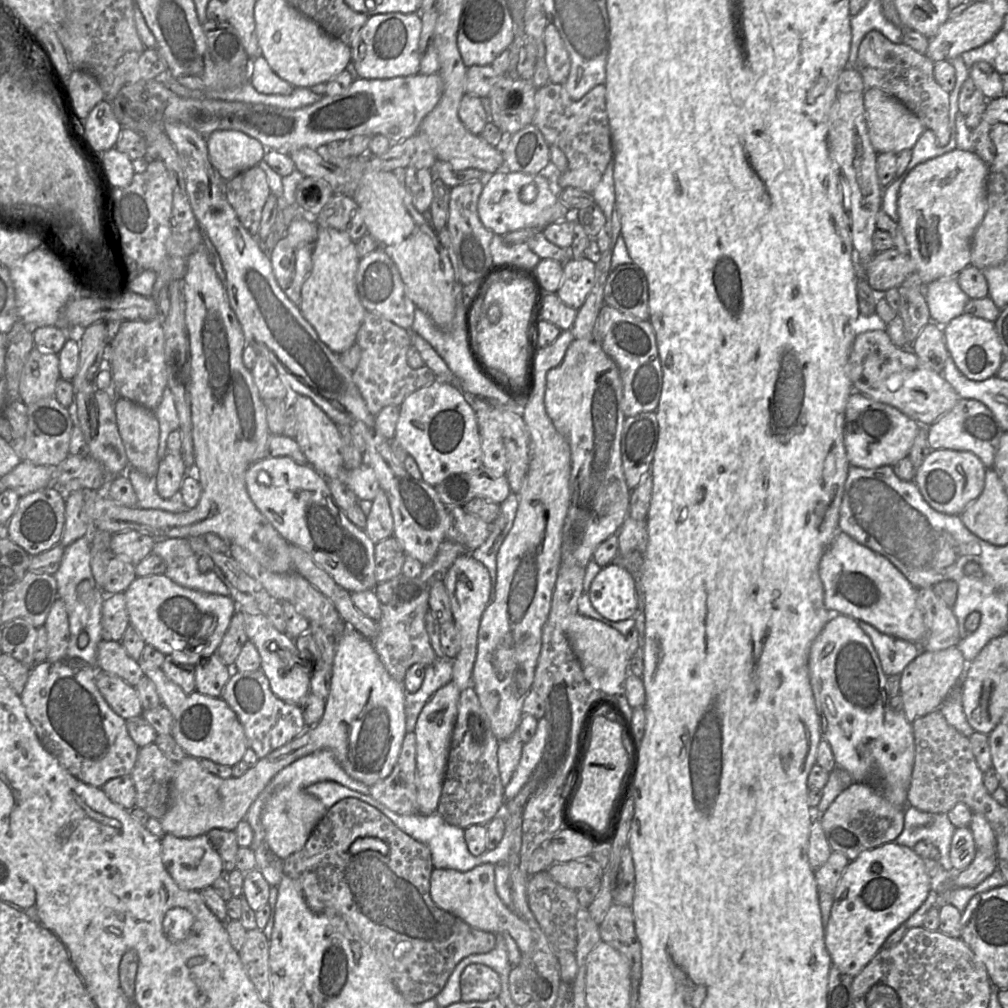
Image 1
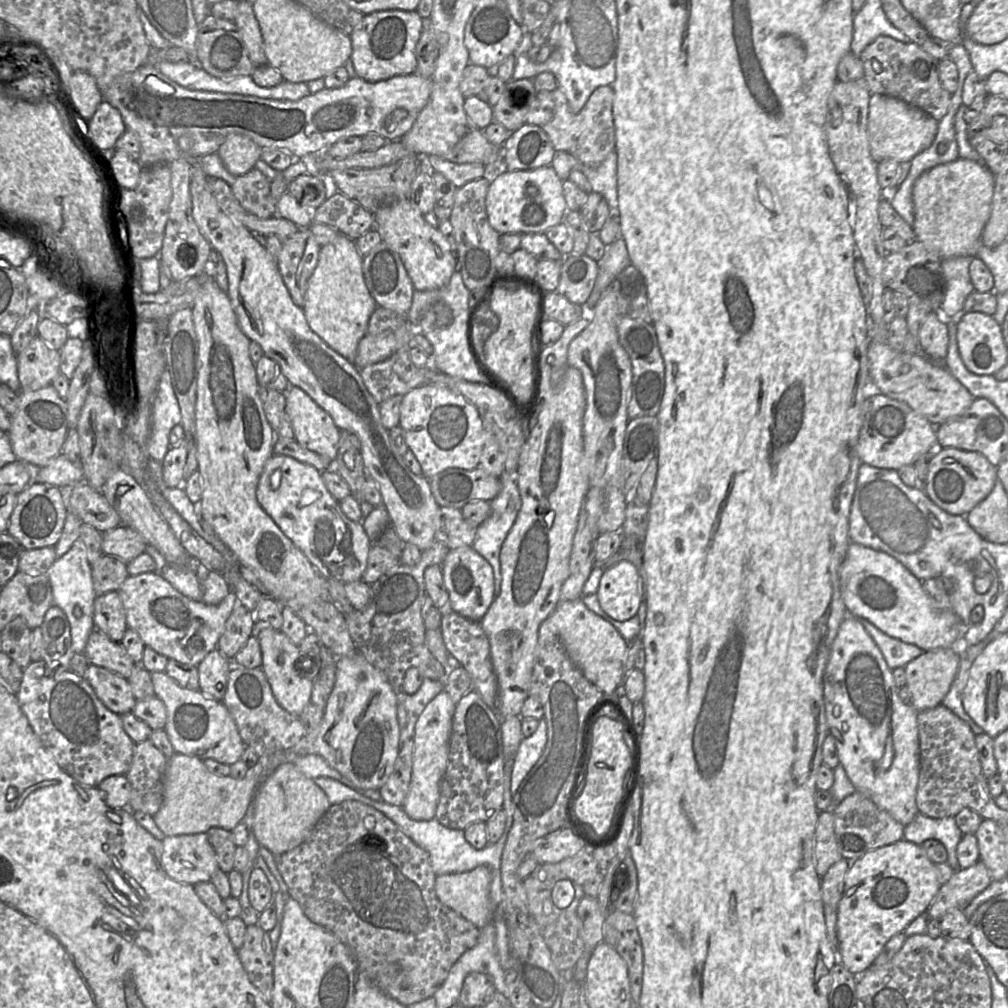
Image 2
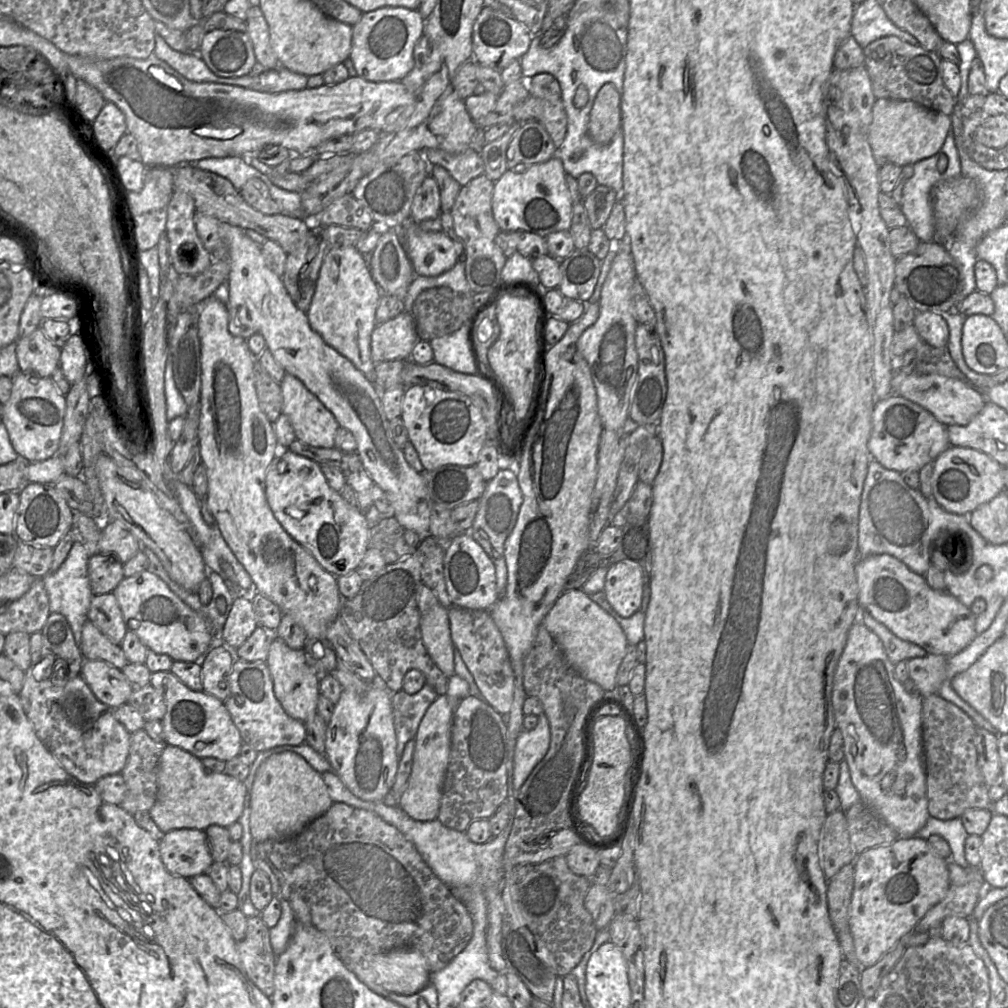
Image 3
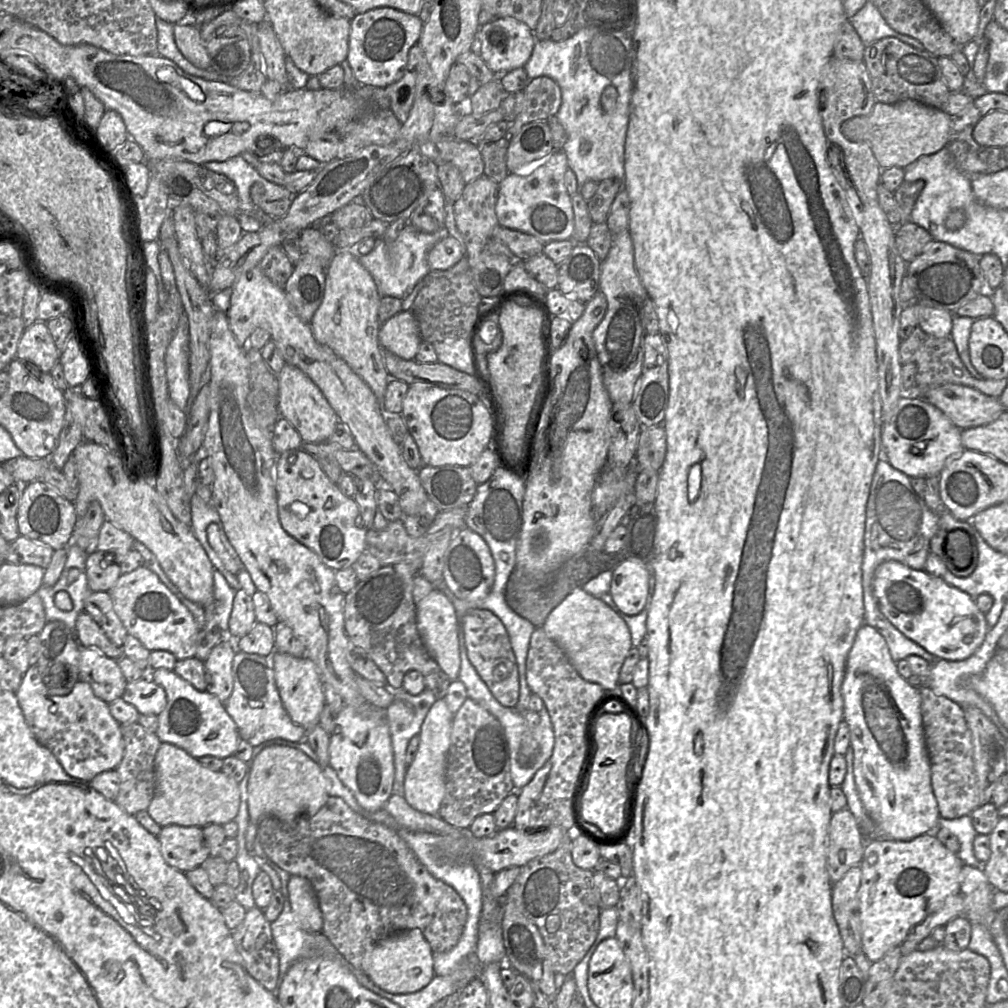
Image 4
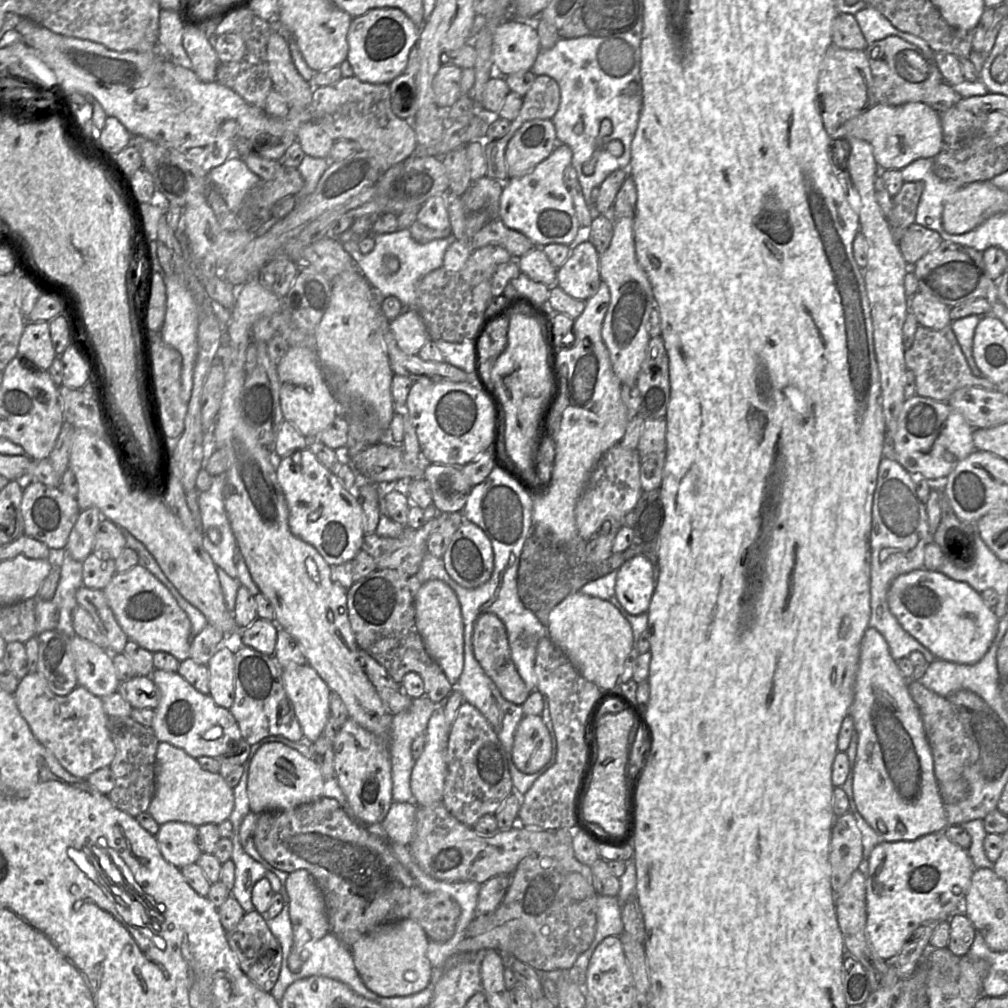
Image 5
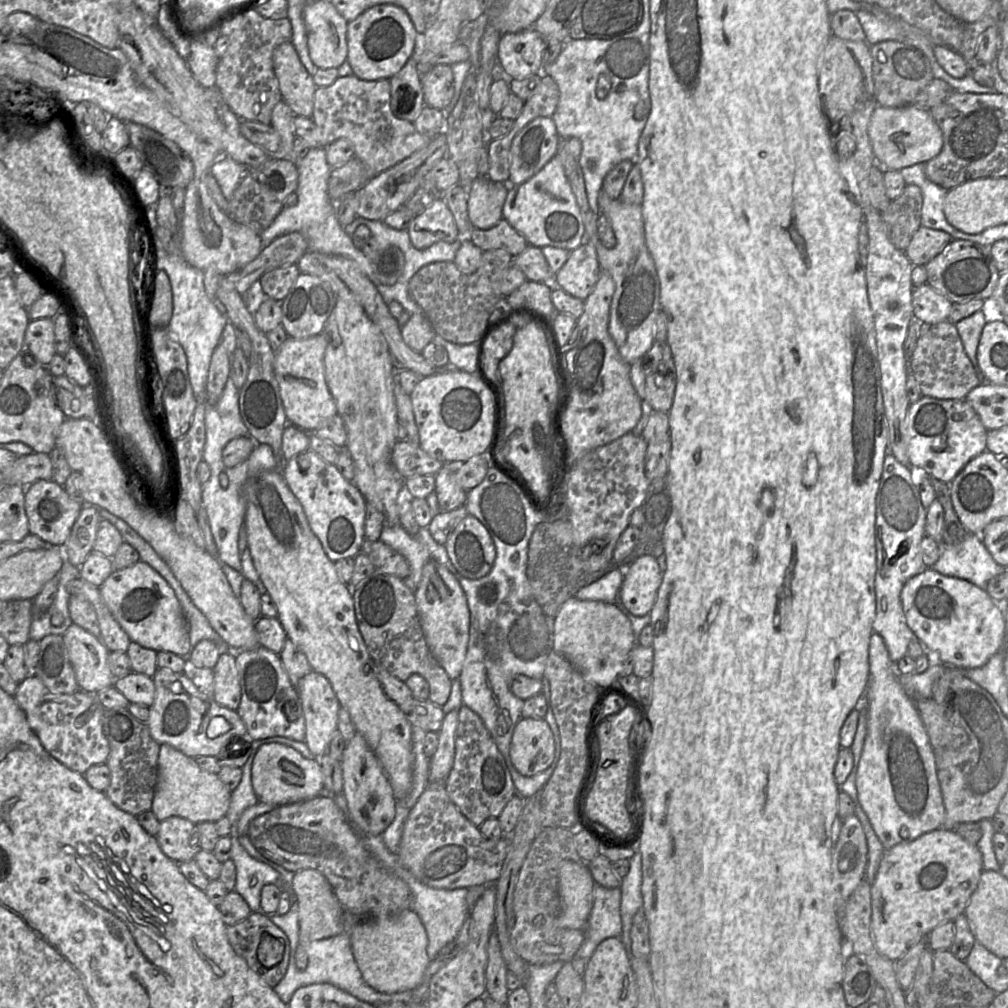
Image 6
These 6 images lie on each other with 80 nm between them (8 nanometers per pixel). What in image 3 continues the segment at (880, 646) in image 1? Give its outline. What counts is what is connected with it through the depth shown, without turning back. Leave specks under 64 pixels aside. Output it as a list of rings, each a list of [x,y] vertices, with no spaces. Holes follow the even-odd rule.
[[[861,609],[859,620],[881,639],[887,656],[894,665],[900,661],[907,661],[915,657],[924,657],[928,654],[919,645],[897,637],[865,609]]]

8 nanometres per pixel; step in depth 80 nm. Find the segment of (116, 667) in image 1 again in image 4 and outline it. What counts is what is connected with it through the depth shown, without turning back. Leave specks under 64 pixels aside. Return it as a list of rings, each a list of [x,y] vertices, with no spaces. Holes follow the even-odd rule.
[[[85,611],[77,617],[75,637],[81,647],[95,649],[115,661],[124,656],[122,649],[110,642],[93,618]]]

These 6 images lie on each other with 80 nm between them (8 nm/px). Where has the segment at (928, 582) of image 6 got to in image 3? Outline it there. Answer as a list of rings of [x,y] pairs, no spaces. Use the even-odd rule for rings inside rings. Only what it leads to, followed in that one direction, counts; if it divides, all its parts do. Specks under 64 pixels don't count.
[[[889,554],[859,558],[855,567],[858,583],[858,600],[861,609],[868,611],[878,622],[885,625],[902,640],[915,643],[930,654],[952,657],[965,649],[977,636],[976,616],[947,590],[932,589],[925,576],[910,570],[902,561]]]

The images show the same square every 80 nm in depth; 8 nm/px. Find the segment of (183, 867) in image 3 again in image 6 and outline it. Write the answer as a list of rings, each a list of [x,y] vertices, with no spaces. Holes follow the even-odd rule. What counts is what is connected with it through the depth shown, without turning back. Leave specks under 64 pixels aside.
[[[179,816],[161,821],[156,838],[162,852],[177,864],[193,860],[201,850],[196,824]]]

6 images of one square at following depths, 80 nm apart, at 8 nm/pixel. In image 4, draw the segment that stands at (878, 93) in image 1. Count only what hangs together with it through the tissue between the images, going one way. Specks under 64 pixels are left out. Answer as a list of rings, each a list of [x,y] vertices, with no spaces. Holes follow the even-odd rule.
[[[905,99],[893,104],[877,101],[868,115],[854,117],[847,121],[843,133],[849,140],[867,142],[882,169],[892,166],[905,168],[918,158],[934,154],[945,147],[950,135],[951,124],[951,115],[915,100]]]

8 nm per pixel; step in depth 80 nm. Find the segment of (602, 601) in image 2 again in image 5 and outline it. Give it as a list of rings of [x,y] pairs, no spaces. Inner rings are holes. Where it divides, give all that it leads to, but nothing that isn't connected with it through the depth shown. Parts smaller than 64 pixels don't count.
[[[635,556],[617,570],[614,596],[631,615],[648,612],[654,588],[654,567],[646,557]]]

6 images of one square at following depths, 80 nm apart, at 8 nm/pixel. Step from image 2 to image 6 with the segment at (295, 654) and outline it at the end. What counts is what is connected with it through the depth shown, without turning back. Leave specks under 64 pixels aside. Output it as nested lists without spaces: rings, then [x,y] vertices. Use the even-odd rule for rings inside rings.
[[[311,671],[295,686],[305,723],[305,739],[312,757],[327,753],[333,733],[337,730],[340,704],[329,681]]]

